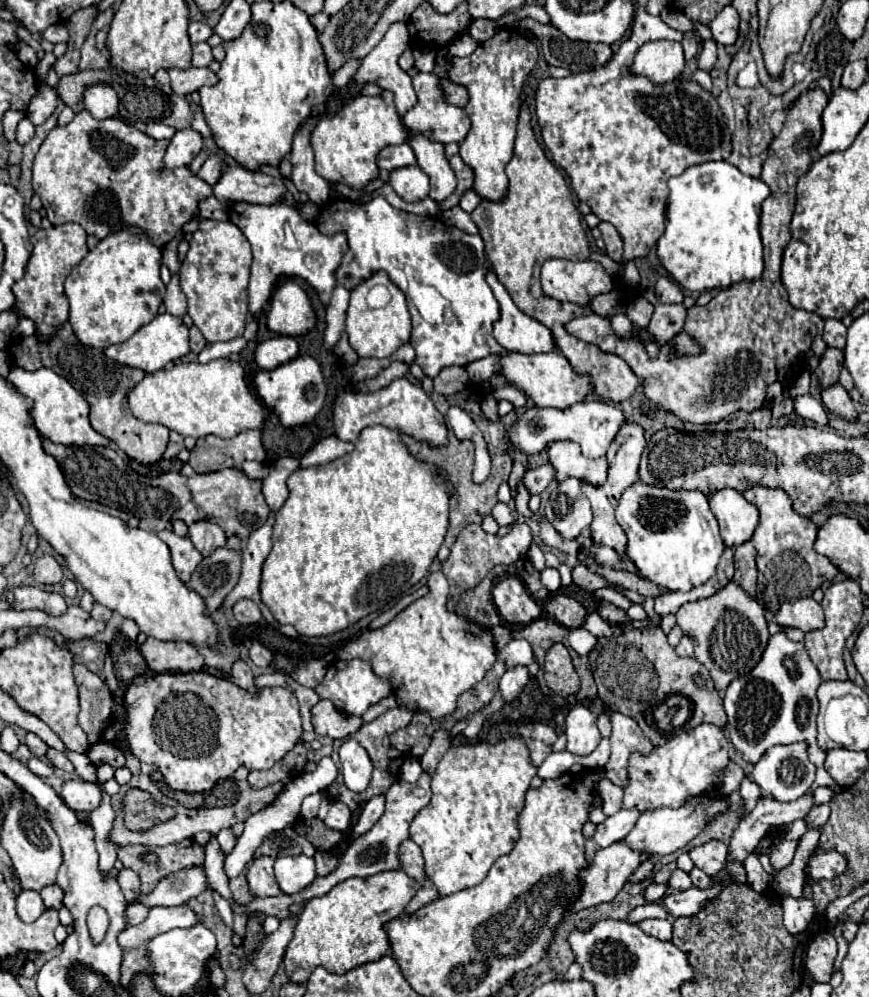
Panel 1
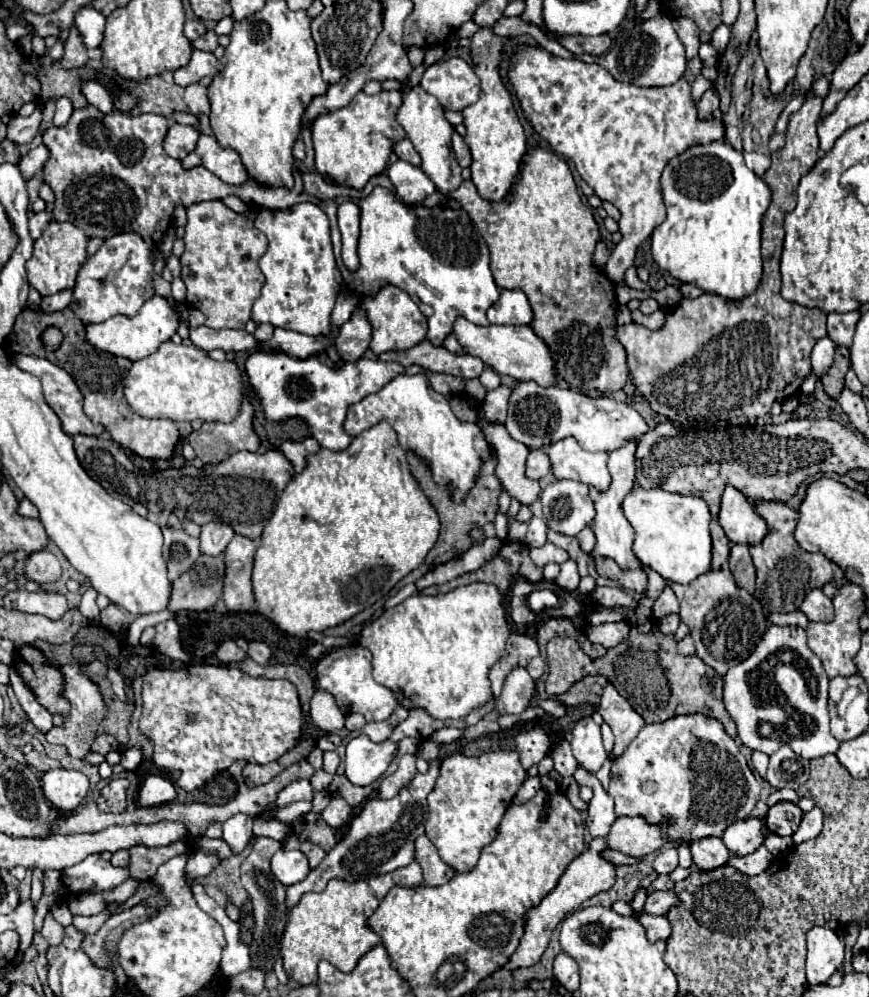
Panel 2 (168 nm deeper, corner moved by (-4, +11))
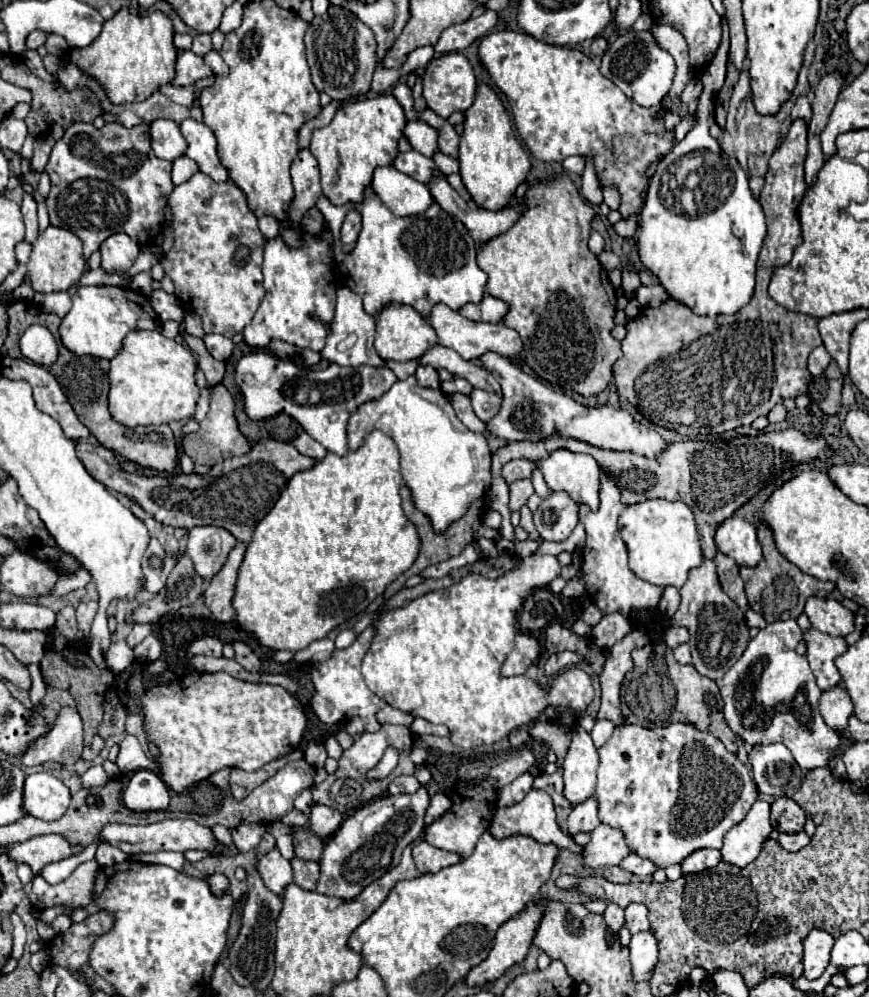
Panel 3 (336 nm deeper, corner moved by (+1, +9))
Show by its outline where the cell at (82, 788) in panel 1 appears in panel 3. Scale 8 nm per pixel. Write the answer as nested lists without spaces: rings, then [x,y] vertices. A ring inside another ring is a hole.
[[[50,772],[26,776],[24,802],[26,814],[40,820],[58,820],[70,804],[70,790]]]

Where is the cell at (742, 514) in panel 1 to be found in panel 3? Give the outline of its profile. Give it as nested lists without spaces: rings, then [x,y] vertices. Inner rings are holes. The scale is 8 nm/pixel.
[[[728,518],[716,530],[716,546],[730,556],[738,566],[754,568],[762,560],[762,550],[756,540],[756,526],[742,518]]]

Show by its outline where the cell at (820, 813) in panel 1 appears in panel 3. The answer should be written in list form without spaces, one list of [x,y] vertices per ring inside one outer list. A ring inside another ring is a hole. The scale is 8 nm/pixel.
[[[804,832],[798,834],[780,834],[778,836],[778,844],[788,850],[788,852],[798,852],[800,848],[804,848],[810,842],[810,838]]]

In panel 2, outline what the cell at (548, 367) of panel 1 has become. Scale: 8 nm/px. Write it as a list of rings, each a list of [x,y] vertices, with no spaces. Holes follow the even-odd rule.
[[[457,318],[455,336],[467,354],[477,356],[483,364],[491,366],[497,374],[507,374],[519,382],[539,382],[539,386],[555,386],[555,358],[551,358],[549,346],[531,330],[531,326],[475,326],[465,318]]]

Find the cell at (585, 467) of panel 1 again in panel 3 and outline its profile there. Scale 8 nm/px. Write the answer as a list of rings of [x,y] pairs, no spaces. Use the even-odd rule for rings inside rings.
[[[556,450],[548,458],[538,462],[546,484],[558,492],[568,492],[568,496],[578,502],[590,506],[590,510],[598,510],[598,488],[600,488],[600,466],[588,454],[574,454],[570,450]]]

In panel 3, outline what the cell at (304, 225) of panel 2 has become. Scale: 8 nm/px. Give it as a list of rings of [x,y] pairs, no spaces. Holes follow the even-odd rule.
[[[324,230],[322,238],[316,240],[304,234],[302,248],[290,248],[280,236],[266,242],[264,248],[264,288],[266,296],[260,302],[250,326],[244,328],[244,342],[250,348],[268,348],[270,340],[294,342],[300,348],[320,352],[326,344],[330,324],[334,320],[336,290],[332,274],[332,234]]]

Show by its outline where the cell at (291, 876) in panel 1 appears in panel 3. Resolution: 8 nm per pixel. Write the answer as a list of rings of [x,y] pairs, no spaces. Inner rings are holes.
[[[274,848],[266,856],[262,856],[256,870],[258,870],[260,878],[264,880],[266,888],[272,890],[278,896],[284,892],[286,884],[290,884],[294,880],[292,866],[290,866],[290,862],[286,858],[282,858],[278,848]]]

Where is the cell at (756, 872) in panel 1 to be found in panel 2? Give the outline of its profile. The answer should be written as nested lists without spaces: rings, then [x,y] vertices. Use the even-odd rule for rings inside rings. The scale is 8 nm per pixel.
[[[747,818],[747,820],[735,822],[723,832],[723,842],[725,846],[729,846],[733,854],[735,854],[735,848],[741,848],[741,854],[751,854],[755,852],[755,848],[763,844],[761,826],[763,826],[761,818]]]

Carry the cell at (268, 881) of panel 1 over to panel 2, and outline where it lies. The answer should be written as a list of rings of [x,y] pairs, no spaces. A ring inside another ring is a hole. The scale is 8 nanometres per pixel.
[[[255,836],[255,844],[251,846],[249,856],[241,864],[241,884],[251,896],[253,902],[253,916],[255,916],[255,930],[253,930],[253,942],[251,942],[251,958],[253,966],[269,972],[273,968],[277,948],[283,938],[283,930],[287,924],[287,908],[285,908],[285,886],[271,874],[269,860],[271,856],[281,848],[281,842]]]

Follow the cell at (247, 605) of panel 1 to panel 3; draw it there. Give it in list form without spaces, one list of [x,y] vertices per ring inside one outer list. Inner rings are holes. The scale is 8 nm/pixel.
[[[238,542],[234,550],[230,552],[226,564],[222,570],[212,578],[208,588],[204,590],[204,606],[210,610],[212,618],[216,622],[230,622],[234,618],[234,608],[232,608],[232,598],[234,598],[234,584],[238,578],[238,568],[242,564],[246,546]]]

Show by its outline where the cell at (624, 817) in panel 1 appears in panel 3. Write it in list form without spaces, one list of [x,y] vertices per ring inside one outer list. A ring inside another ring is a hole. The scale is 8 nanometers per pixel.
[[[588,798],[586,802],[572,808],[570,816],[564,820],[562,826],[568,834],[578,834],[578,832],[592,832],[598,824],[600,824],[598,802],[596,802],[596,798]]]

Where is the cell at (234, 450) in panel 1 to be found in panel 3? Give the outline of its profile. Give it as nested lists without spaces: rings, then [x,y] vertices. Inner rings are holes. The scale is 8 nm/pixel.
[[[216,384],[212,388],[208,414],[202,420],[198,432],[184,436],[182,448],[184,448],[184,454],[188,454],[194,460],[194,464],[204,464],[204,466],[214,466],[214,464],[218,464],[226,458],[242,456],[250,450],[246,438],[238,430],[238,424],[236,424],[236,418],[234,418],[234,398],[230,396],[230,392],[222,384]]]

